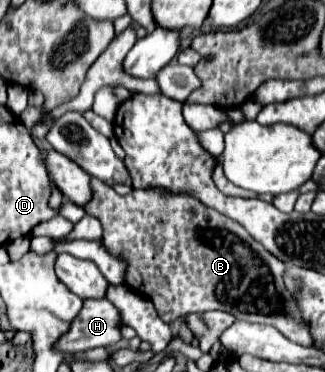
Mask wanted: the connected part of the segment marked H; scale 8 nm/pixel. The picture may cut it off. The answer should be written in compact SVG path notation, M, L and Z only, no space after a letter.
M83 299L83 307L71 321L69 331L55 341L53 349L59 353L79 353L115 345L121 339L119 323L119 311L107 299Z

